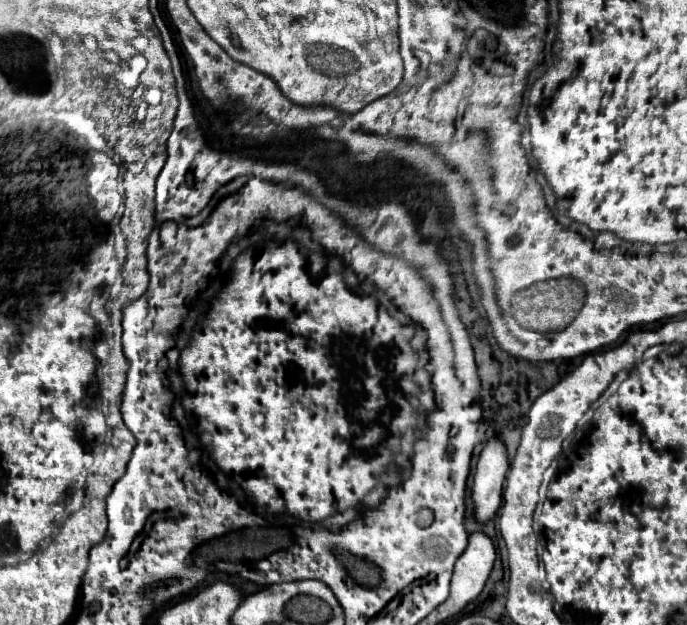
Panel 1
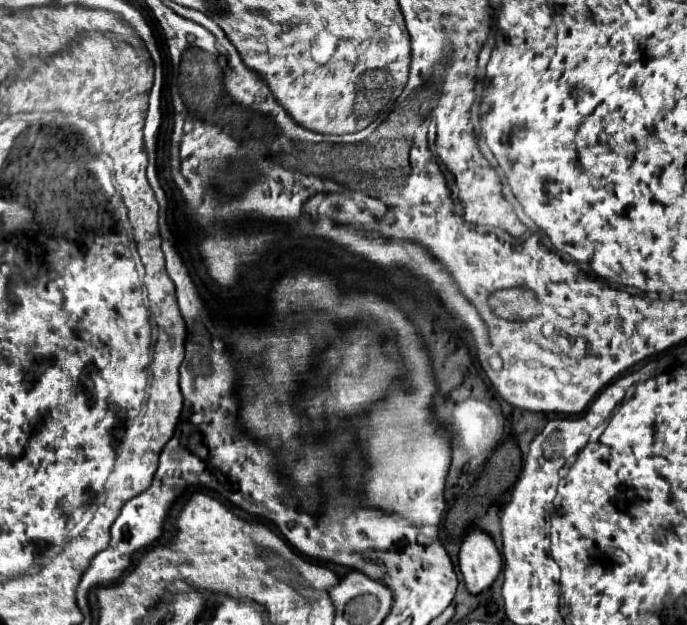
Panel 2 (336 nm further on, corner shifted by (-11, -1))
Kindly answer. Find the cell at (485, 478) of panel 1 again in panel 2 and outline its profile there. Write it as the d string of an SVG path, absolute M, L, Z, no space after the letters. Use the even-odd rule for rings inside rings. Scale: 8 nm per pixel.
M475 529L467 533L459 551L459 569L471 595L479 595L493 585L501 571L501 555L485 531Z

